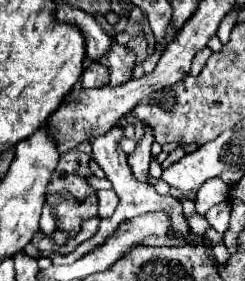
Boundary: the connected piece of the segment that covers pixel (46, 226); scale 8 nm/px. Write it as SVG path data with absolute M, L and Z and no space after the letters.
M45 203L39 221L39 228L45 235L51 235L56 230L56 224L51 216L51 209Z

